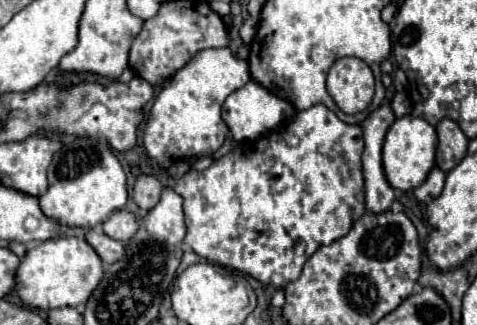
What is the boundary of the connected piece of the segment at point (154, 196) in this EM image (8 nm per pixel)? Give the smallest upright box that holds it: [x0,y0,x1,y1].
[132,174,162,210]

